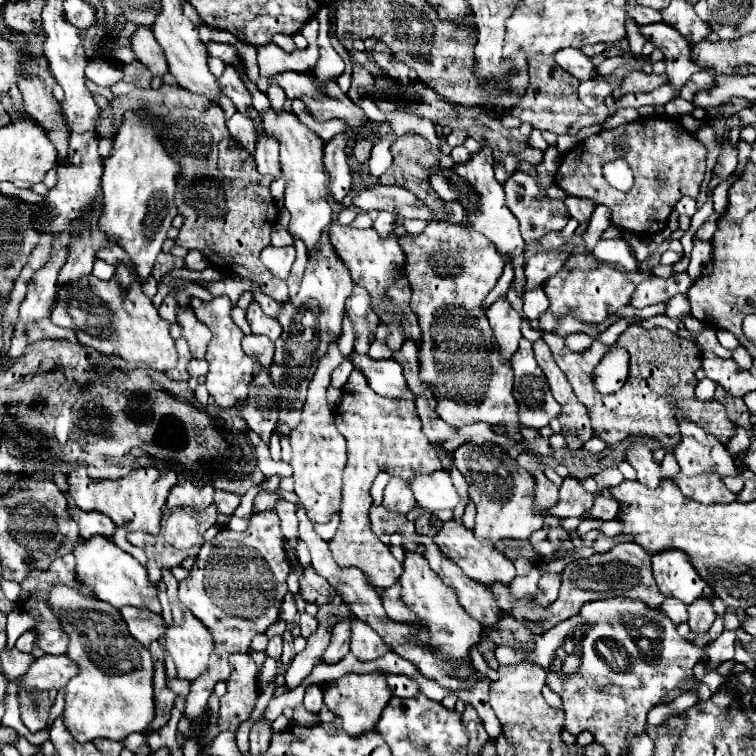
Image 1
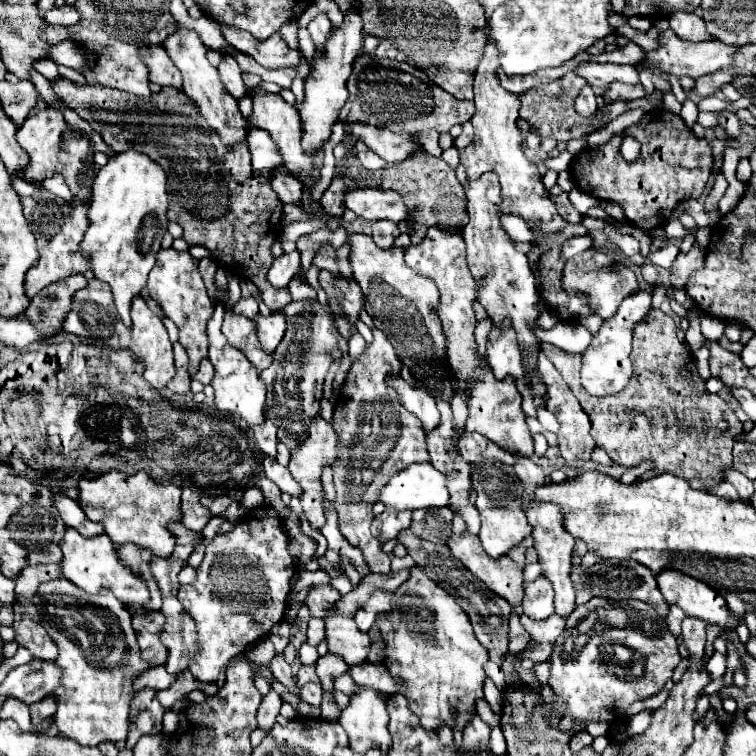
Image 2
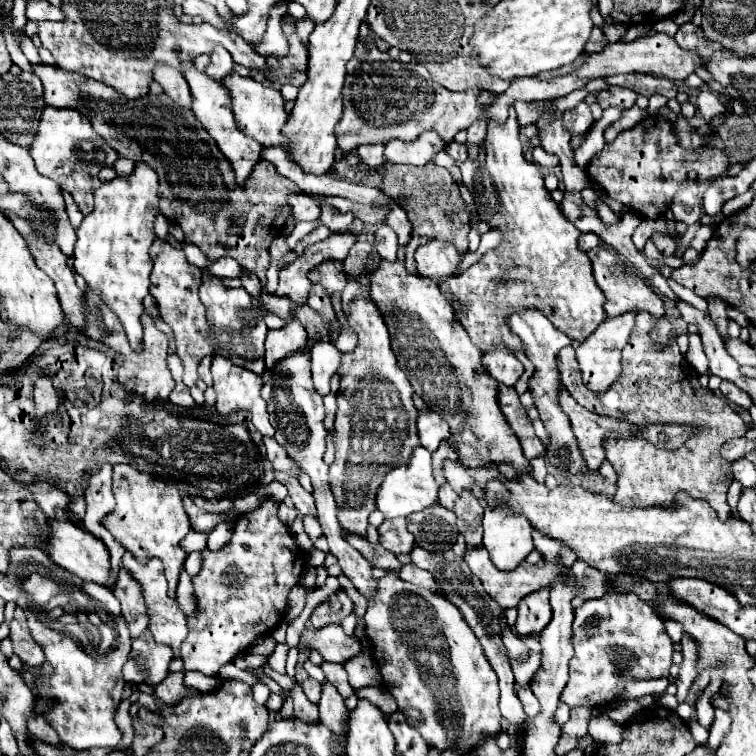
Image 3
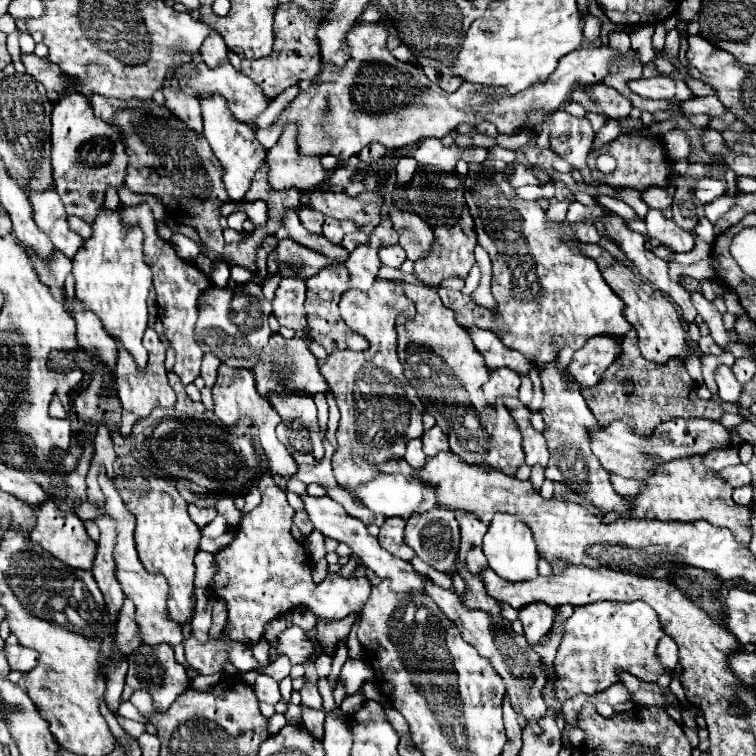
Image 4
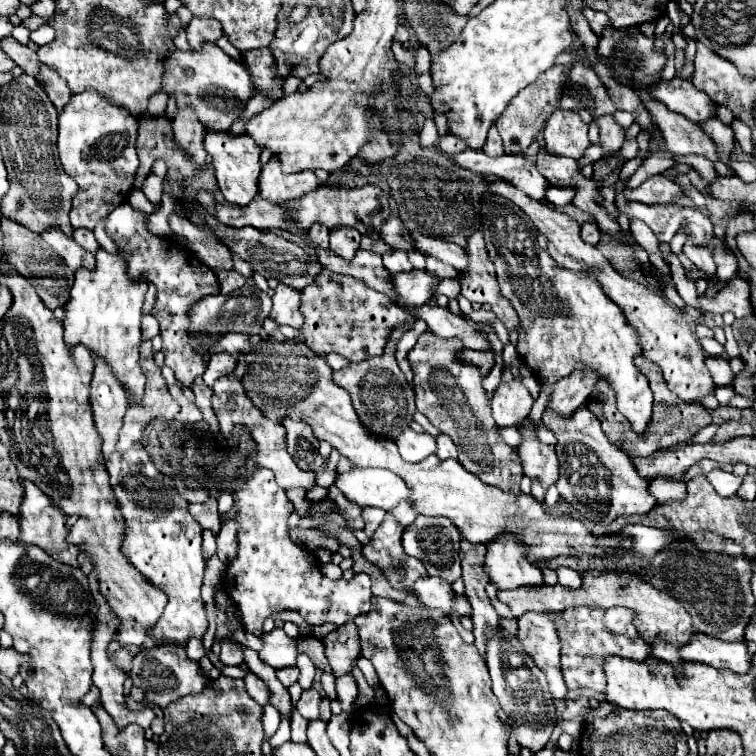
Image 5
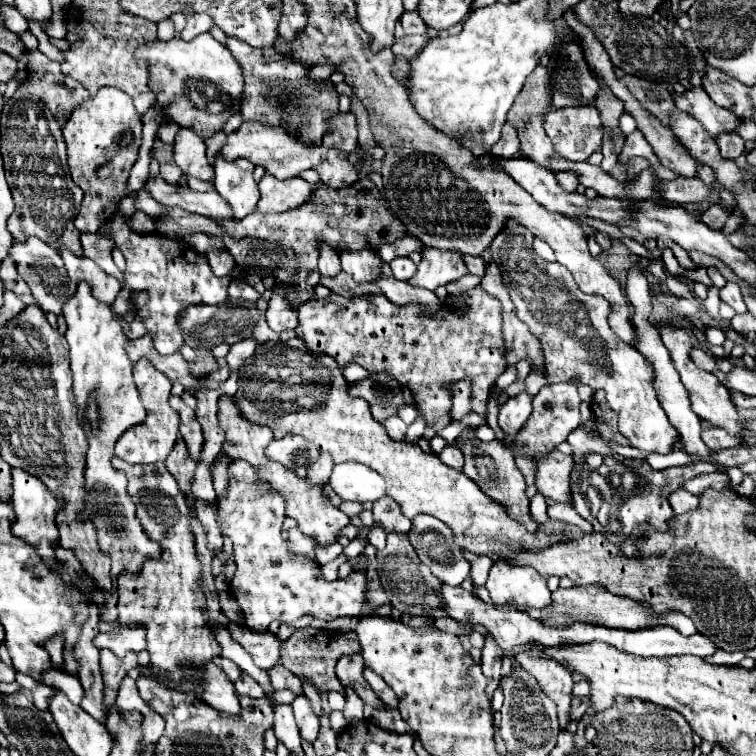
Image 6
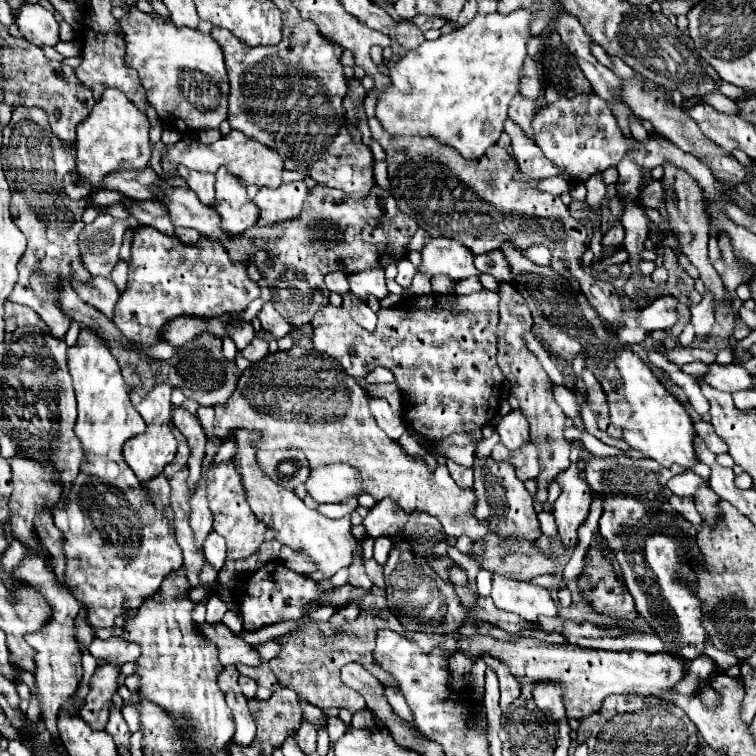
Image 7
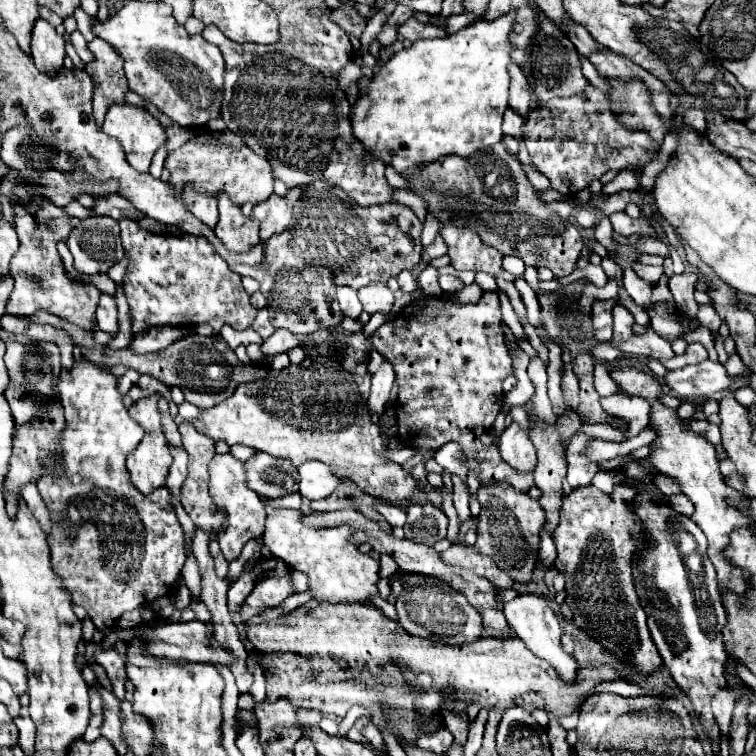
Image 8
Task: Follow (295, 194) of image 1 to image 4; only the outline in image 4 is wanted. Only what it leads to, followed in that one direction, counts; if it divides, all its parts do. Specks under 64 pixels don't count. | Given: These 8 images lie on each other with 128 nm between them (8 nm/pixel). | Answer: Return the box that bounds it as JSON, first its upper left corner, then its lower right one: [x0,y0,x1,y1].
[178,62,272,124]

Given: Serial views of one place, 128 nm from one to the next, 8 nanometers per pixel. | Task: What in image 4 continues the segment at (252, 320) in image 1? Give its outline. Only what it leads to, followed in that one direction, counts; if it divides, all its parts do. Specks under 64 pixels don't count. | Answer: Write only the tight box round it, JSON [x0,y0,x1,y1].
[254,334,328,394]

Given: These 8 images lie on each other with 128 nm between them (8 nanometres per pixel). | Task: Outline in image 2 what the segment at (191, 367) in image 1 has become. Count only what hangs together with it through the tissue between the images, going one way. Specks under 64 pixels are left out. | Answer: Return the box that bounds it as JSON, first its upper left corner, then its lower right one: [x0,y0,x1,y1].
[192,360,214,384]

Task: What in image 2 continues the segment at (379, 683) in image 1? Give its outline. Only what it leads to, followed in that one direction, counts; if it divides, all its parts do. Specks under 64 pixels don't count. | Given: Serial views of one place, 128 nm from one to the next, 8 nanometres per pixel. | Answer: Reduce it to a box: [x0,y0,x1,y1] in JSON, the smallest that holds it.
[340,686,392,754]

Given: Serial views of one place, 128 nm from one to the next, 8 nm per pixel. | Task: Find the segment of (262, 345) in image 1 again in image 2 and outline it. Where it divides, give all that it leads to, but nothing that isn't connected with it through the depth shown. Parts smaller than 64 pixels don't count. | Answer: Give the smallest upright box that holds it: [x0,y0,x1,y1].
[222,312,272,370]

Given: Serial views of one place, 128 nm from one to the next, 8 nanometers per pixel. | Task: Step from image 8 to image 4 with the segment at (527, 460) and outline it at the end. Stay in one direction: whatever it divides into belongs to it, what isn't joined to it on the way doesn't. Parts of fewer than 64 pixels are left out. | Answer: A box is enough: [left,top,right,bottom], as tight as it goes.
[482,368,520,404]

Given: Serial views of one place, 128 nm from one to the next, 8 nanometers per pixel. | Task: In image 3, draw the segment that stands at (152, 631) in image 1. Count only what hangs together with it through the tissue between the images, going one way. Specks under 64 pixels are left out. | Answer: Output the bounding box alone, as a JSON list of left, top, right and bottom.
[124,630,172,686]

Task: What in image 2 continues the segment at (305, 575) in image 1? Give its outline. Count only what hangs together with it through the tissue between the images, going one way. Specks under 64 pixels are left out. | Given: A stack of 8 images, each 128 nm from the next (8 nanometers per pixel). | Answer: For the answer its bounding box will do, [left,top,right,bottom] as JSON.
[304,584,340,618]

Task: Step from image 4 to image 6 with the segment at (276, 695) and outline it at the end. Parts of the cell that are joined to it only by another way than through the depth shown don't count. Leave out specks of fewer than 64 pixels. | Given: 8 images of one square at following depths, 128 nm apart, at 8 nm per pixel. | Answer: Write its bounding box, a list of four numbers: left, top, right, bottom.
[234,672,264,698]

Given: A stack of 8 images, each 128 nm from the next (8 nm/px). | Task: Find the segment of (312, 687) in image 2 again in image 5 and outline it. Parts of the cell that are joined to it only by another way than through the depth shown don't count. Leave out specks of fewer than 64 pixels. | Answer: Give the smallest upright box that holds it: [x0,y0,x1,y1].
[296,688,322,720]

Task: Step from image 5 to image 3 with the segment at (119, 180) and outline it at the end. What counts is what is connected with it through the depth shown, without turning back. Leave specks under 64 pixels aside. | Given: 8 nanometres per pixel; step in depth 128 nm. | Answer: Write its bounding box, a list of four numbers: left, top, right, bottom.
[30,106,118,214]

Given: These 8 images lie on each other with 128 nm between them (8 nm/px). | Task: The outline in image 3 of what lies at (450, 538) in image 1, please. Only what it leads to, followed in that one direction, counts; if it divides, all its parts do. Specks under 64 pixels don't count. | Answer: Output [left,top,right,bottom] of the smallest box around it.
[464,546,558,608]

